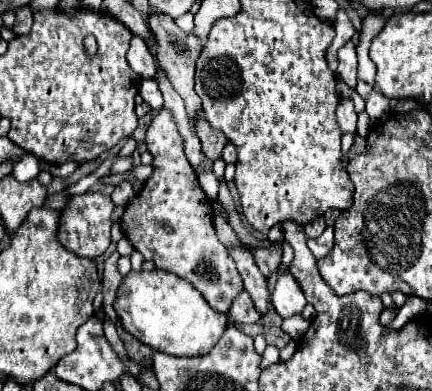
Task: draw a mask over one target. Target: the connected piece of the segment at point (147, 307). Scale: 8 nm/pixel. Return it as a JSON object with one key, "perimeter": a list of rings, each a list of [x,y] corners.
{"perimeter":[[[160,269],[130,271],[122,279],[114,309],[128,333],[150,345],[154,351],[174,357],[206,355],[220,341],[228,325],[228,315],[212,311],[192,283]]]}

